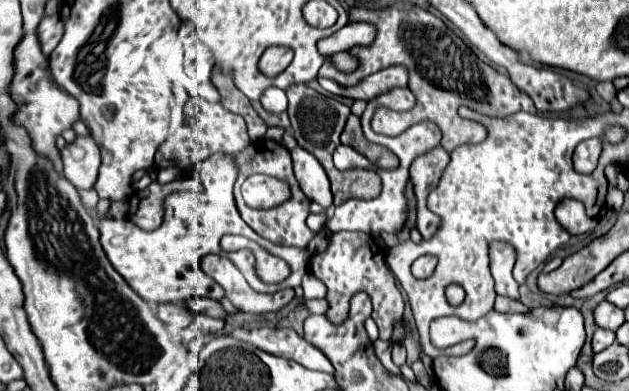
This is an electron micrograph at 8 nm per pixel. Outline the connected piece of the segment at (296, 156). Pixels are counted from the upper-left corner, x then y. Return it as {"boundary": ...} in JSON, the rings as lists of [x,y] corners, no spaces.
{"boundary":[[[295,147],[291,151],[293,155],[293,169],[295,177],[301,185],[301,191],[315,203],[319,203],[323,209],[329,209],[333,205],[333,195],[329,187],[329,179],[321,163],[303,147]]]}

